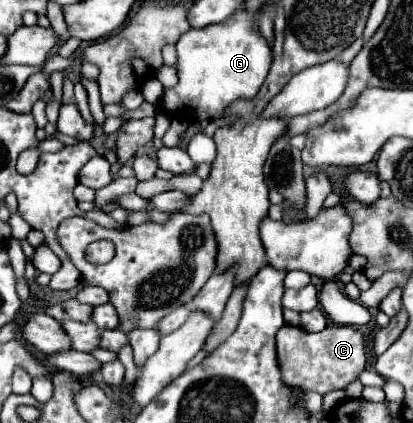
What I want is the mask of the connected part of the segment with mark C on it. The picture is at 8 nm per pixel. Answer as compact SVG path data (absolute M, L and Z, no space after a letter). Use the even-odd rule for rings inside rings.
M331 324L323 332L307 332L297 326L283 326L277 332L277 358L283 374L283 382L303 392L327 394L347 388L365 370L365 338L363 332L353 326Z

